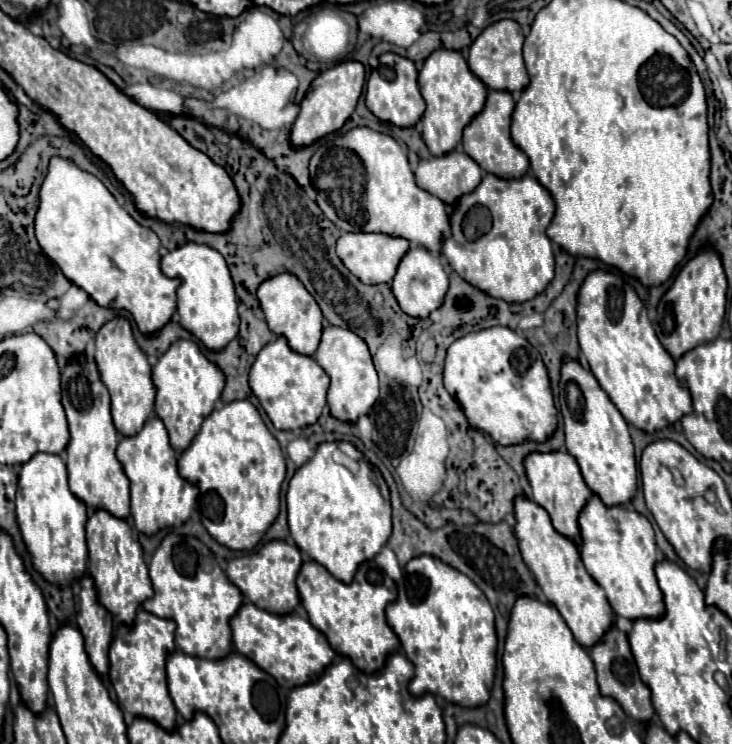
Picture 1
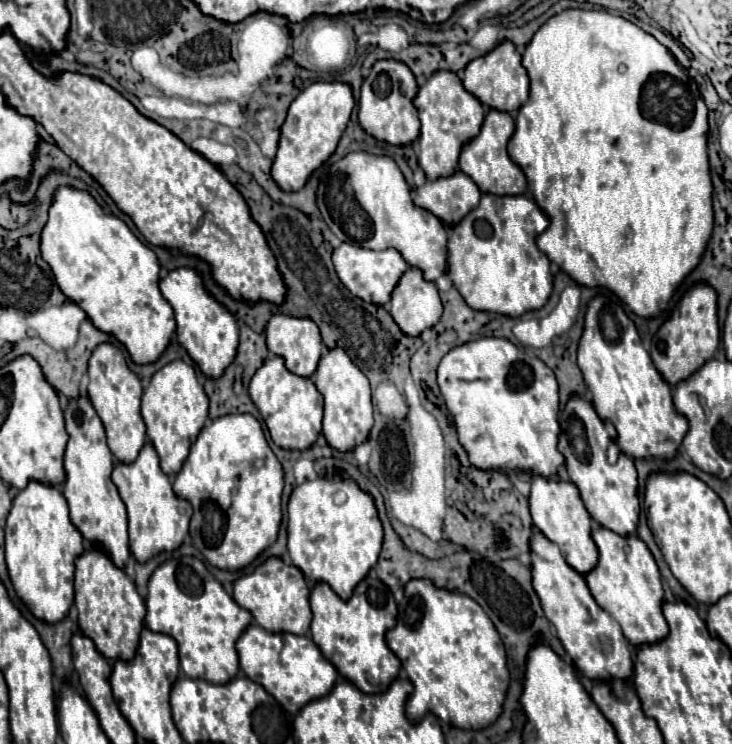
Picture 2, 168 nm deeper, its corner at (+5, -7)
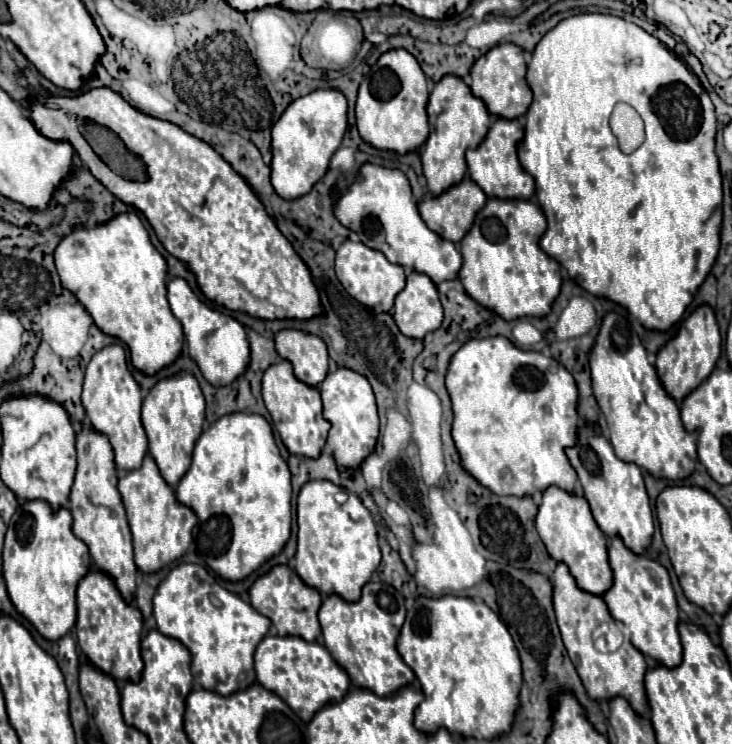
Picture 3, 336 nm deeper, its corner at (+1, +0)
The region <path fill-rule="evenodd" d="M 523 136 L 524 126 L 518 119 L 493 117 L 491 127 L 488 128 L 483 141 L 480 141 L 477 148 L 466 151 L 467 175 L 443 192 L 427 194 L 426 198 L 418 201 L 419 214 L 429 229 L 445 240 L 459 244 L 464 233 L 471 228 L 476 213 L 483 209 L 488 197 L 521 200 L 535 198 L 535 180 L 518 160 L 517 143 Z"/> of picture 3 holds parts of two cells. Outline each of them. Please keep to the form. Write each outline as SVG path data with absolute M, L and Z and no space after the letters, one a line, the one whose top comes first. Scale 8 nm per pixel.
M493 117L487 135L477 148L466 151L468 176L483 189L487 197L503 197L503 199L535 198L535 180L521 166L518 160L517 143L524 136L524 126L518 119L510 117Z
M467 174L454 185L444 189L443 192L427 194L426 198L418 201L418 209L429 229L438 233L445 240L451 240L451 242L459 244L464 237L464 233L467 233L468 229L471 228L476 213L483 209L487 199L488 197L483 189L474 180L471 180L471 177Z

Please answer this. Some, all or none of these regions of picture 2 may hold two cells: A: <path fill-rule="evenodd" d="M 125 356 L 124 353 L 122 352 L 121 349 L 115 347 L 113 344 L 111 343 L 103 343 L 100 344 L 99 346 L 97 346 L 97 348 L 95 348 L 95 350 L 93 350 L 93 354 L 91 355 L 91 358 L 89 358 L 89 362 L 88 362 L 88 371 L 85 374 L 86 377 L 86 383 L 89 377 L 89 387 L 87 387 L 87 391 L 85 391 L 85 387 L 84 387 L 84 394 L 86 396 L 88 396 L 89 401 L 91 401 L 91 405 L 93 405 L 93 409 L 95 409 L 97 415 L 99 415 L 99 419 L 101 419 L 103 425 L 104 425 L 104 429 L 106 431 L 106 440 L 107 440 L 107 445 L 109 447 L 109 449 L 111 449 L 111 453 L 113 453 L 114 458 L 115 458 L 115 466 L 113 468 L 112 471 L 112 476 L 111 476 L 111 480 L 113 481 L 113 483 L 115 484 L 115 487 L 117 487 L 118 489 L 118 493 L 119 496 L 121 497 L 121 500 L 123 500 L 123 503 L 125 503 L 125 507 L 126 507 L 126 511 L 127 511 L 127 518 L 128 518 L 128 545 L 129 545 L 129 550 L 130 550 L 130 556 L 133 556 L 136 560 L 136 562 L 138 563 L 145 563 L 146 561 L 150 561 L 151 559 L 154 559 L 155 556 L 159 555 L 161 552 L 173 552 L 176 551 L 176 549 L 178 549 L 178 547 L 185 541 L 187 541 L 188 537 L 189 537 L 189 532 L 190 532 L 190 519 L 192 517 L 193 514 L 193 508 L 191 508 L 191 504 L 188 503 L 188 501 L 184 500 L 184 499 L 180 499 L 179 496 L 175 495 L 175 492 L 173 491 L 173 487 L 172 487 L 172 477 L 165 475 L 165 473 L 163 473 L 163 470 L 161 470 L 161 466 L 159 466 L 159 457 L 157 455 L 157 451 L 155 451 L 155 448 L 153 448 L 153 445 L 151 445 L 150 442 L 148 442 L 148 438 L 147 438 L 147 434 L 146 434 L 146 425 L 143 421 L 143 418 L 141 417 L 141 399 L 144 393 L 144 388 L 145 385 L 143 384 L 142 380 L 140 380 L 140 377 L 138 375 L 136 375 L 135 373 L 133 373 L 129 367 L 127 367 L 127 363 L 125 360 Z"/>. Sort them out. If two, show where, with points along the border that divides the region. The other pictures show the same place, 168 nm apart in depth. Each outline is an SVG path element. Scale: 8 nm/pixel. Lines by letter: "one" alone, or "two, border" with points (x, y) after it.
A: two, border (147, 441), (130, 462), (115, 463)

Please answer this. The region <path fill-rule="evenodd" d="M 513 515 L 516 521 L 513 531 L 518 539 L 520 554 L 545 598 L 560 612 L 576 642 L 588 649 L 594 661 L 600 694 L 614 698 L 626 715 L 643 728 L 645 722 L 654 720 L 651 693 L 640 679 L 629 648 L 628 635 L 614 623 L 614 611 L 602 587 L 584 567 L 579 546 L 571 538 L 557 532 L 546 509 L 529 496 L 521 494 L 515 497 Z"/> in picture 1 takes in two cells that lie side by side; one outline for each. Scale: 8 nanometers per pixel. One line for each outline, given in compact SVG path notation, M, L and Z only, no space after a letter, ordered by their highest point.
M521 494L513 500L516 521L513 531L520 554L539 584L545 598L554 604L578 644L589 650L614 623L615 614L602 587L594 581L581 560L579 546L552 525L552 520L540 504Z
M612 623L600 641L593 644L588 651L594 661L600 694L614 698L626 715L635 720L641 728L645 722L654 720L655 711L652 707L651 693L640 679L626 632L622 632L615 623Z

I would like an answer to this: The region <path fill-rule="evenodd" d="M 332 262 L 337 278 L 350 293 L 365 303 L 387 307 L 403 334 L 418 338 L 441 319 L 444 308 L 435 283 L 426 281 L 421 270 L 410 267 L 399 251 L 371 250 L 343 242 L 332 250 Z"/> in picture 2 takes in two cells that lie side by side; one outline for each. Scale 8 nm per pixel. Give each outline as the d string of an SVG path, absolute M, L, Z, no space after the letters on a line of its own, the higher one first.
M345 242L332 250L332 262L337 278L351 294L365 301L365 303L374 303L384 307L387 307L399 279L410 266L405 262L401 253L393 248L371 250Z
M409 266L393 290L387 310L403 334L418 338L425 329L439 322L444 308L435 283L426 281L421 270Z

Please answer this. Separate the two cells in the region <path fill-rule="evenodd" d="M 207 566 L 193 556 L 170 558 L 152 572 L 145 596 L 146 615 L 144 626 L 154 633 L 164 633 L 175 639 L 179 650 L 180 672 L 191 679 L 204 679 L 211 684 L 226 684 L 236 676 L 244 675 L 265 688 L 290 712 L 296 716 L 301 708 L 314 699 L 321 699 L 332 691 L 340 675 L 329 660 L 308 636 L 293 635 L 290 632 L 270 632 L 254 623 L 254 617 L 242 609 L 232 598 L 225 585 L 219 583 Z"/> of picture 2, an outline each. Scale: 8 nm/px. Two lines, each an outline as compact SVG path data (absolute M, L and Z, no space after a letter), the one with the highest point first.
M193 556L170 558L159 564L148 580L144 626L175 639L182 676L226 684L241 675L236 643L254 623L254 617L236 603L228 589L225 593L227 587L207 569Z
M255 623L249 625L236 643L241 675L255 680L290 712L296 716L301 708L314 699L321 699L332 691L340 675L308 636L290 632L270 632Z

